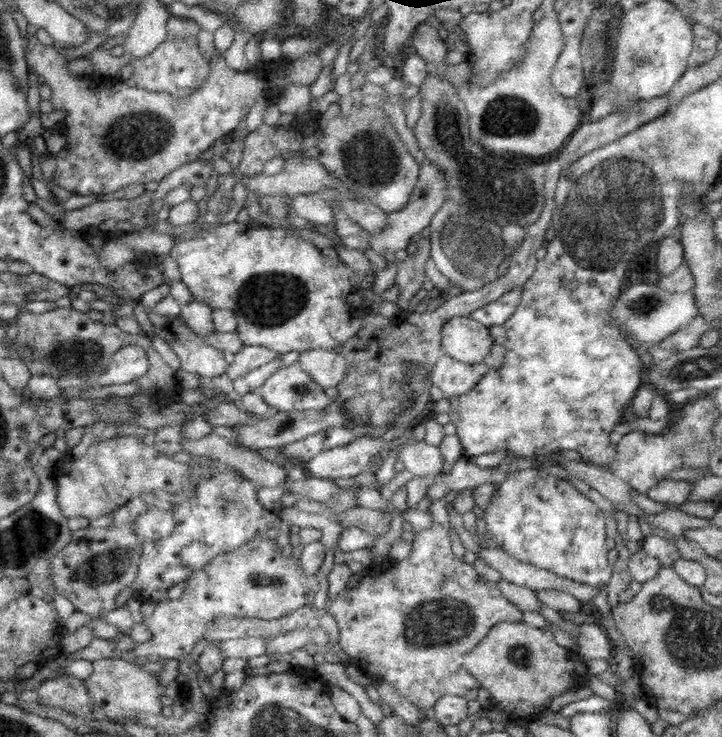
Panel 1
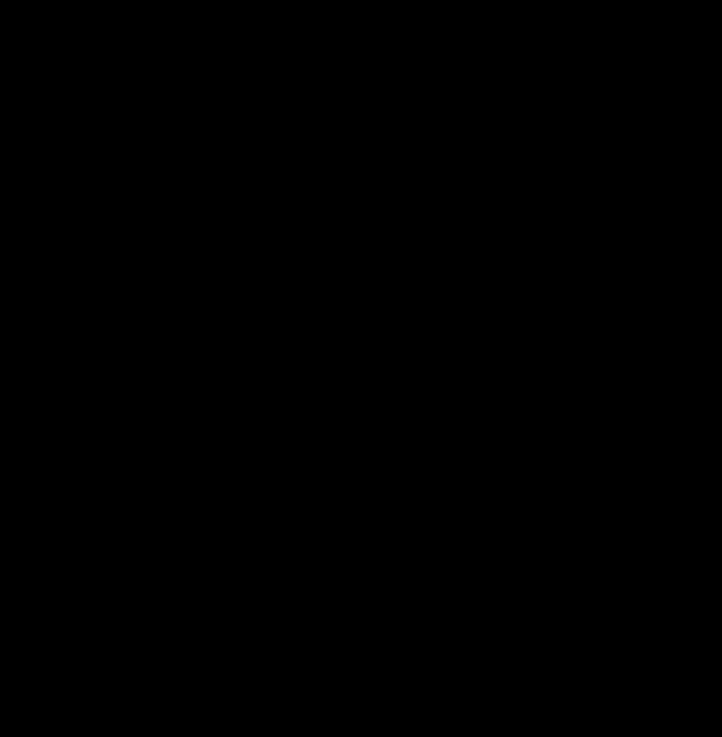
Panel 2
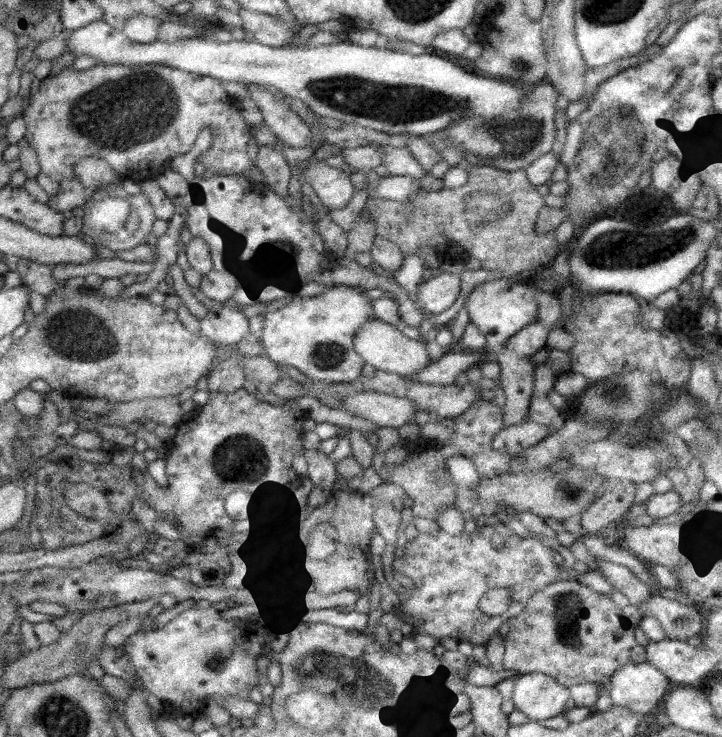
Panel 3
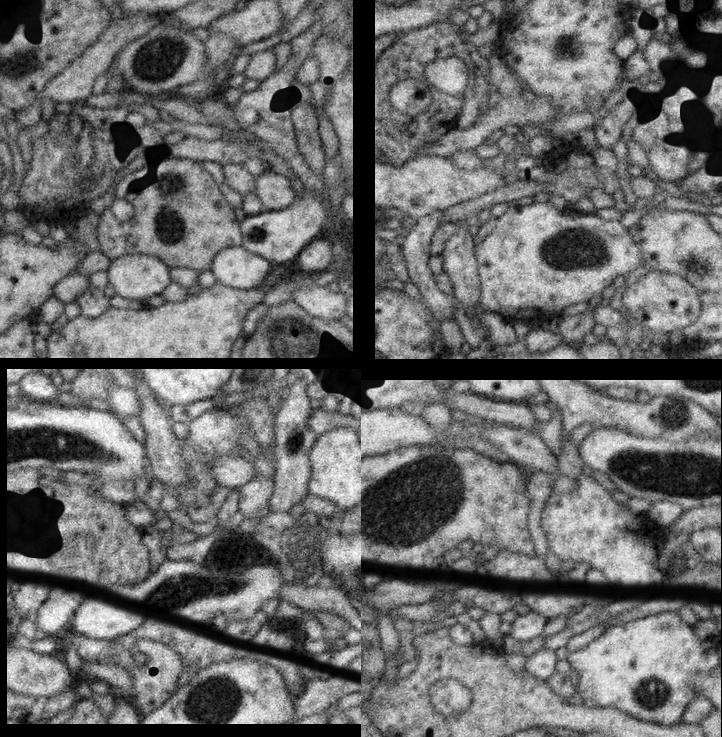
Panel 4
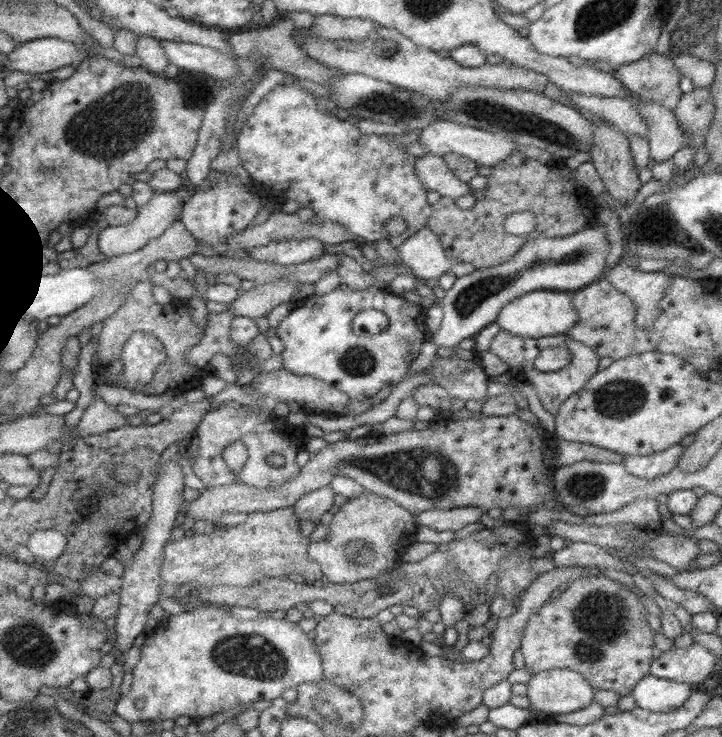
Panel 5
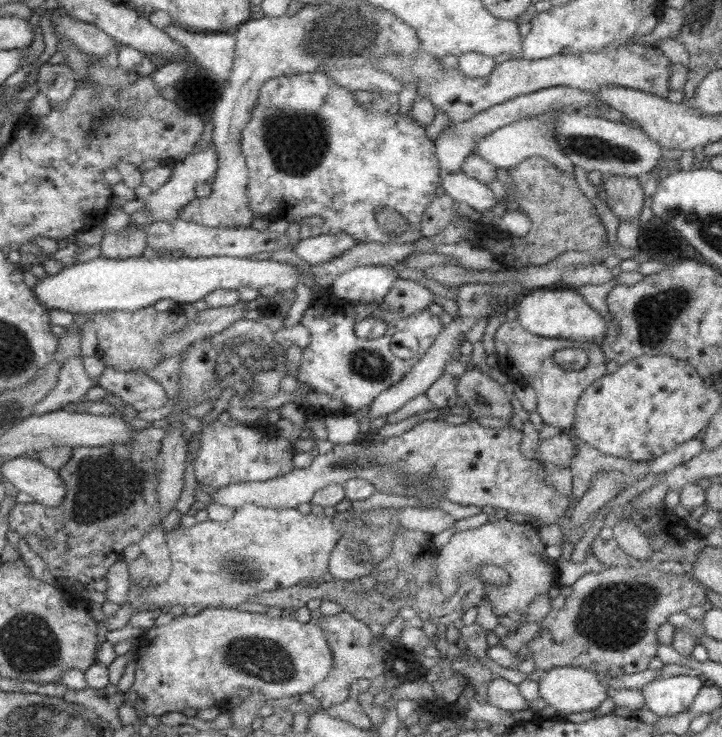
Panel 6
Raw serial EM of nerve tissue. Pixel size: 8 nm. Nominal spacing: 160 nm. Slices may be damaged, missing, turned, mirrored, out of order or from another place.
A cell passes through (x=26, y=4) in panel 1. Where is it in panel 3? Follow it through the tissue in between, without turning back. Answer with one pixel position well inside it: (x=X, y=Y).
(x=76, y=9)

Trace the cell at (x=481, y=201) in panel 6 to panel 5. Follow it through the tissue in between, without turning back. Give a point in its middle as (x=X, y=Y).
(x=432, y=171)

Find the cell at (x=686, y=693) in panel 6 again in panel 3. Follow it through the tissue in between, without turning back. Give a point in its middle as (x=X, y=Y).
(x=640, y=688)

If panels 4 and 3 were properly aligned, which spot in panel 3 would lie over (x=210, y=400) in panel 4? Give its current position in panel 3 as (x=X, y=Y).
(x=635, y=68)

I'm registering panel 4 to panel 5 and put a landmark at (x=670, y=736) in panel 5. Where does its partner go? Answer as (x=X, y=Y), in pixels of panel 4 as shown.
(x=263, y=312)

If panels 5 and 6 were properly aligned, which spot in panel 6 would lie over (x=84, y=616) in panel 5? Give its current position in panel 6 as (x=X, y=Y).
(x=84, y=616)

